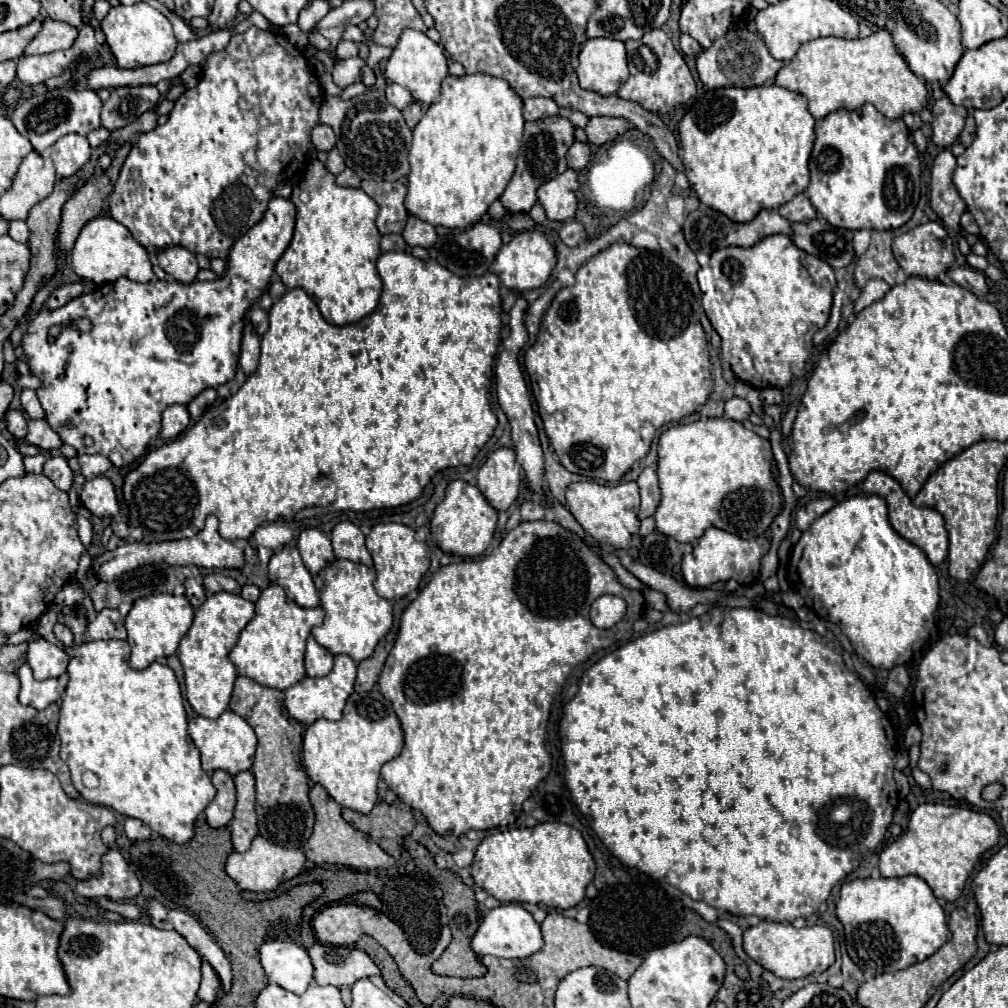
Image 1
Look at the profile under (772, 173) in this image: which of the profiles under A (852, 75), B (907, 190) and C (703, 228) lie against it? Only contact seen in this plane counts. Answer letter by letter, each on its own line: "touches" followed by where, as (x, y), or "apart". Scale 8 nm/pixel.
A: touches (800, 93)
B: touches (810, 154)
C: touches (733, 219)

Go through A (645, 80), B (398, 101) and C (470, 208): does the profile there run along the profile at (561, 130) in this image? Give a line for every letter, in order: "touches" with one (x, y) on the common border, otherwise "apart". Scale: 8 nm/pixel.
A: apart
B: apart
C: touches (515, 161)

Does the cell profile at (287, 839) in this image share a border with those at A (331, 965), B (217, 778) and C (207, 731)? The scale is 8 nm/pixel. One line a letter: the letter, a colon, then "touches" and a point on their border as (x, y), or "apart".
A: apart
B: apart
C: touches (252, 729)

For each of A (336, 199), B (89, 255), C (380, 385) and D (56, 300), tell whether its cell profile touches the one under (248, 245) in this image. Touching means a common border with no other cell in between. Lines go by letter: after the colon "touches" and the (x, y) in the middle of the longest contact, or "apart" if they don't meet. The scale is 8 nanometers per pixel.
A: touches (292, 235)
B: touches (128, 279)
C: touches (145, 453)
D: touches (70, 300)

